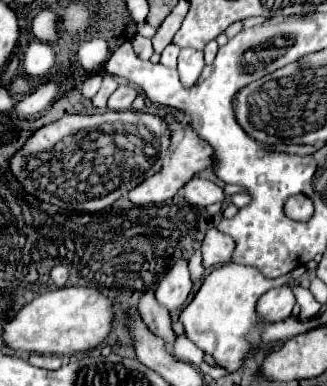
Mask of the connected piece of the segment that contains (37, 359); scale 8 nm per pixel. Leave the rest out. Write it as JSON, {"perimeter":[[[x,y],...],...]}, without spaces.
{"perimeter":[[[30,355],[28,361],[34,367],[42,367],[42,369],[60,369],[62,367],[62,359],[56,355]]]}

